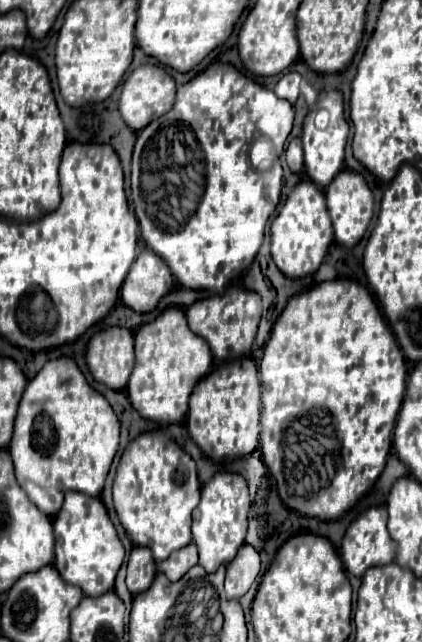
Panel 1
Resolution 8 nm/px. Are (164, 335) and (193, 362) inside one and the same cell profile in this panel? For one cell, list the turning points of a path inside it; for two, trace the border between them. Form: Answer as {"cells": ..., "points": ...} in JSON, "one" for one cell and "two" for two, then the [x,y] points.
{"cells":"one","points":[[198,353]]}

